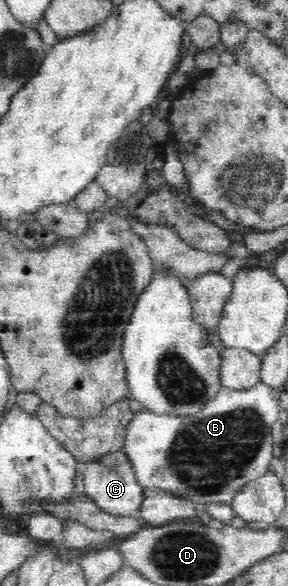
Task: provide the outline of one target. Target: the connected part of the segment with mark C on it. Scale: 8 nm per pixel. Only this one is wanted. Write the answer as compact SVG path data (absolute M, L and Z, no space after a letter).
M125 451L109 452L98 461L91 461L82 467L84 492L106 513L113 516L131 516L140 510L145 500L143 485L135 474L131 459Z

